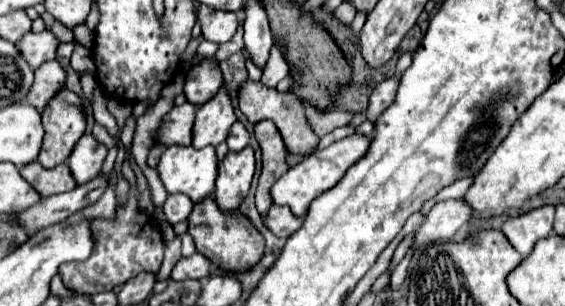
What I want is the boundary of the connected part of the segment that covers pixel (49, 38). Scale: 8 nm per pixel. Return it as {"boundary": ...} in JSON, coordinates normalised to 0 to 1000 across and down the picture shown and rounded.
{"boundary":[[[88,98],[78,105],[50,105],[35,137],[35,176],[42,176],[42,196],[57,216],[67,222],[74,203],[81,196],[96,196],[99,190],[99,157],[103,157],[103,131]]]}

